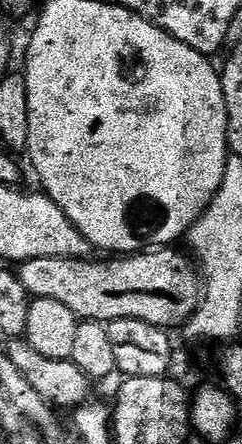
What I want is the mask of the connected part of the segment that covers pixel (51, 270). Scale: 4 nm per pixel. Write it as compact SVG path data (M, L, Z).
M155 248L150 252L136 252L130 256L111 256L108 257L108 262L41 256L37 260L18 263L17 273L32 299L57 300L57 304L65 304L65 308L69 308L80 320L106 324L122 318L132 318L164 328L182 327L195 313L201 301L200 271L196 263L184 254L178 254L175 248Z

